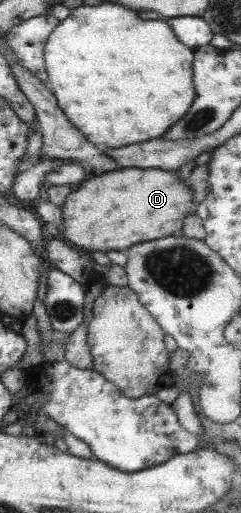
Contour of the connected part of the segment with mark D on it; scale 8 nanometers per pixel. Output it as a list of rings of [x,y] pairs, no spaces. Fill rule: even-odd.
[[[121,168],[115,172],[101,174],[97,178],[91,178],[83,182],[77,190],[73,190],[69,196],[65,196],[60,204],[61,232],[59,238],[64,242],[71,242],[80,251],[106,252],[108,250],[123,251],[131,245],[136,245],[145,240],[177,235],[183,226],[185,217],[193,213],[194,205],[191,200],[191,189],[188,183],[178,179],[175,171],[159,170],[157,168],[135,170],[135,168]]]

